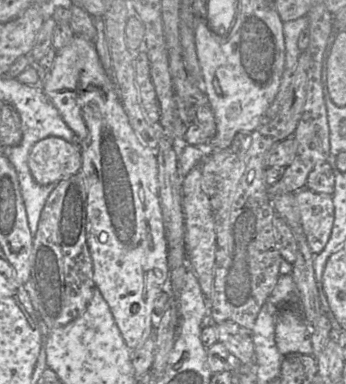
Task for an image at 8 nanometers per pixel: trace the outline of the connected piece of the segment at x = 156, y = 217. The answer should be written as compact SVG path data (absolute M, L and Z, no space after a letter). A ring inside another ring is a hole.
M75 35L69 44L57 51L49 78L40 85L65 123L80 139L80 172L87 190L86 240L93 262L93 280L107 302L125 343L133 351L152 334L155 302L161 293L168 293L171 298L157 150L142 143L133 131L116 86L99 60L94 42ZM131 153L137 153L136 162L131 159Z

